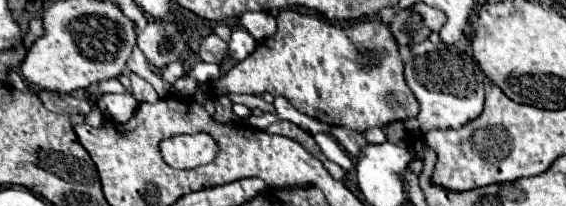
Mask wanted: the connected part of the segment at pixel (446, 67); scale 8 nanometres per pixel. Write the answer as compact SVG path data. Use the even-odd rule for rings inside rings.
M429 39L411 45L409 53L409 61L405 63L405 81L421 107L415 121L405 121L413 135L425 135L429 129L437 127L459 129L481 115L485 73L479 69L471 55L465 51L451 51L445 43L433 45Z

